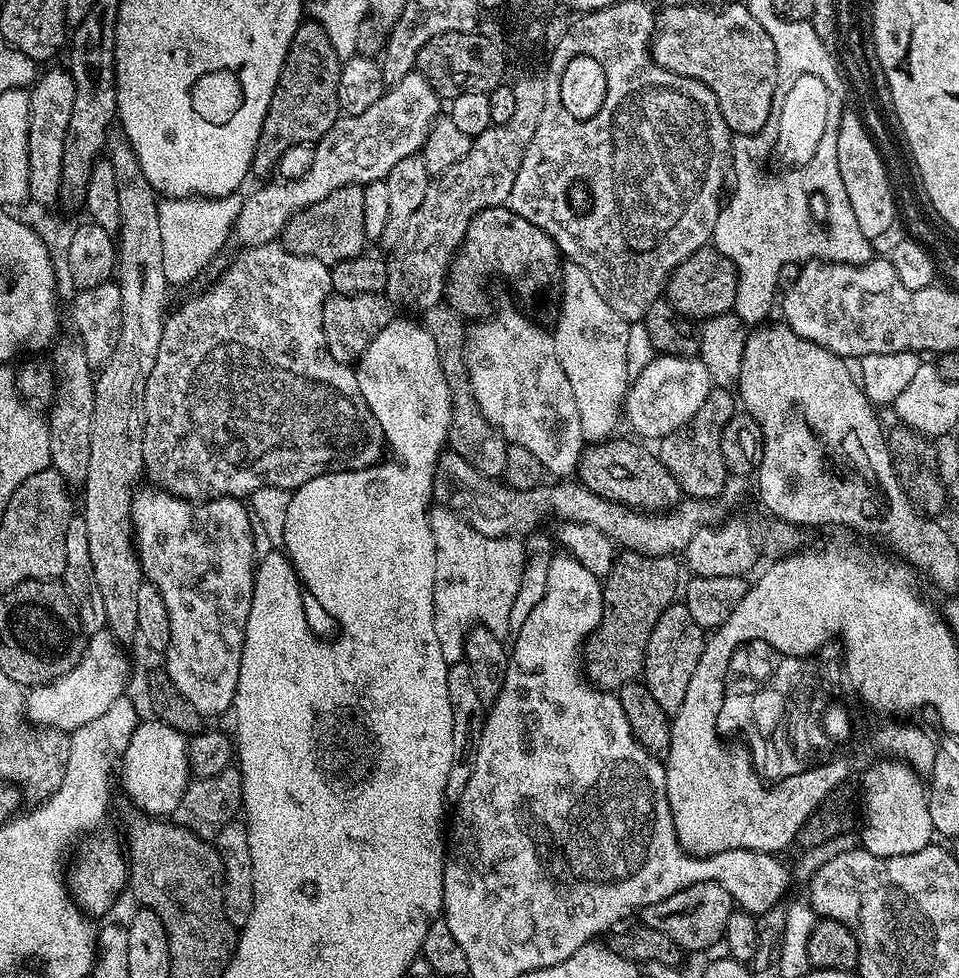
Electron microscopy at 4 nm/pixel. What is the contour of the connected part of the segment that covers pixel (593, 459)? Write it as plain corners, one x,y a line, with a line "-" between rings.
609,438
592,442
580,453
578,469
579,483
594,494
615,504
625,504
627,508
643,510
649,514
659,514
675,509
682,499
678,482
670,474
659,455
643,443
632,440

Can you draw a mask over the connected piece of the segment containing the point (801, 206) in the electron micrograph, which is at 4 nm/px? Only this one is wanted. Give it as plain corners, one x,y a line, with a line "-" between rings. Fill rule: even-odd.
771,127
754,135
737,133
733,137
734,192
729,202
727,199
721,207
712,231
712,246
730,262
734,262
736,273
739,274
733,312
750,328
761,325
771,312
774,294
778,292
778,274
787,262
805,264
810,260
824,260
834,264
862,265
874,258
873,243
862,234
855,213
852,213
852,220
840,220
840,224
836,224
836,232
832,232
832,216
818,224
815,211
806,206
806,194
810,188
808,182
816,173
816,160
813,157
809,157
804,167
795,167
780,174
784,184
788,184
788,188
780,188
780,196
768,188
768,184
772,184
770,174
763,172
760,165
771,157
779,140
-
760,184
764,184
764,192
756,192

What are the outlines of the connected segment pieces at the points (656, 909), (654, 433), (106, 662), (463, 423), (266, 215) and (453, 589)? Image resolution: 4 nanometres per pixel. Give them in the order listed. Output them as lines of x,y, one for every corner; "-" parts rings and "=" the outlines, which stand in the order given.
695,884
686,886
686,890
678,890
678,894
670,894
657,904
651,904
642,909
643,927
657,928
662,934
674,938
685,953
707,953
710,946
721,943
726,930
726,918
734,911
732,896
718,884
=
691,356
655,357
640,372
640,377
633,379
624,395
623,419
637,432
637,437
645,441
659,442
674,430
681,428
694,414
698,414
698,406
706,402
713,390
713,382
706,366
698,358
=
112,644
86,649
84,657
69,672
61,671
48,683
35,685
26,696
27,719
33,725
60,728
72,734
86,726
86,722
106,714
106,710
125,695
124,687
128,684
128,660
115,648
117,645
=
441,302
422,313
422,323
430,338
434,338
434,350
438,350
438,362
442,366
442,374
450,390
452,421
448,431
448,444
451,451
466,458
466,462
470,462
470,466
474,466
474,470
478,470
484,476
503,477
509,443
498,429
490,426
490,422
484,417
474,398
474,390
468,377
468,367
464,361
464,347
468,341
465,317
459,316
453,308
=
419,70
406,74
398,83
391,85
370,110
353,116
341,115
330,126
330,130
314,145
314,162
310,170
297,180
277,179
277,184
260,188
249,200
240,206
240,213
234,221
234,240
244,248
257,248
281,239
284,227
294,214
309,208
322,198
330,198
334,190
342,186
359,184
361,186
383,180
402,162
402,158
417,155
423,149
432,123
442,112
440,96
432,89
433,81
=
429,507
430,530
434,534
436,547
436,565
434,566
434,634
438,634
438,647
442,650
442,658
446,658
449,666
459,664
464,658
464,639
473,628
479,626
489,628
493,634
501,638
511,633
510,610
513,609
514,598
522,583
526,553
519,539
510,536
487,536
474,530
458,513
449,508

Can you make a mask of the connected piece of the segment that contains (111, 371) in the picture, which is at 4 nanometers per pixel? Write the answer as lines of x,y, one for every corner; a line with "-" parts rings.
115,140
107,145
106,158
114,166
118,182
118,283
122,290
122,326
110,362
106,362
95,377
94,430
90,440
90,466
86,466
82,485
82,515
90,538
95,581
102,594
102,606
106,606
107,631
112,631
117,641
135,641
142,573
132,527
132,498
141,483
140,476
142,480
145,475
146,386
158,358
158,346
162,346
164,321
170,312
170,285
166,270
162,270
158,194
150,182
146,182
146,174
142,174
142,166
127,140

